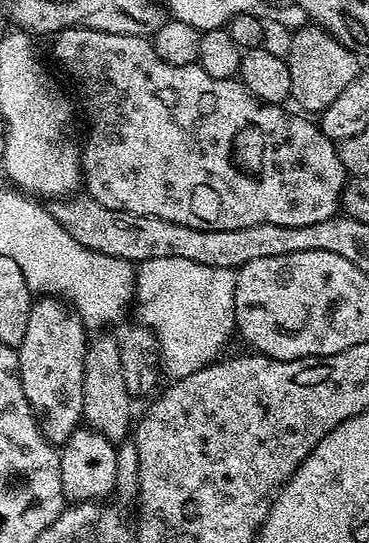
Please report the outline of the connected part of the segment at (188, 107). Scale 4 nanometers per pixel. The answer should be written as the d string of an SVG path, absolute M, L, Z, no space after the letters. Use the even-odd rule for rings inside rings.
M75 26L61 30L55 35L52 50L60 61L60 66L88 93L88 143L82 146L82 186L87 197L106 204L106 208L118 208L122 212L134 212L138 216L158 216L174 224L186 224L199 230L229 230L230 228L250 228L258 224L318 224L318 220L337 217L341 209L341 194L346 181L346 171L337 143L320 131L319 125L311 117L296 112L287 114L283 105L272 106L259 102L236 78L210 76L196 62L175 66L166 64L154 49L151 41L144 36L118 36L114 32L98 32Z

